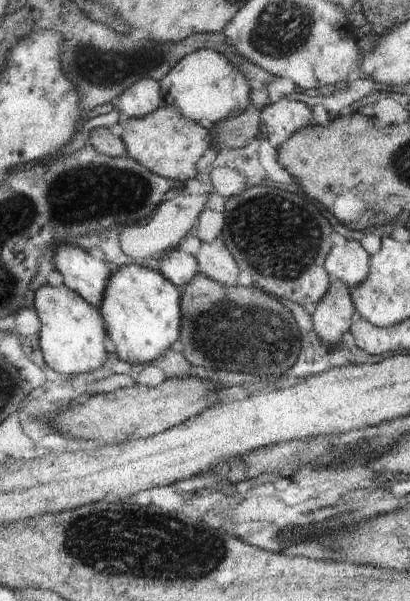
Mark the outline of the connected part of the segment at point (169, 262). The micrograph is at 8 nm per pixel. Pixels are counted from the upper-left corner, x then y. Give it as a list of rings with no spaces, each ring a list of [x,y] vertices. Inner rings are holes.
[[[173,249],[159,259],[159,274],[170,280],[174,287],[183,288],[198,273],[196,259]]]

